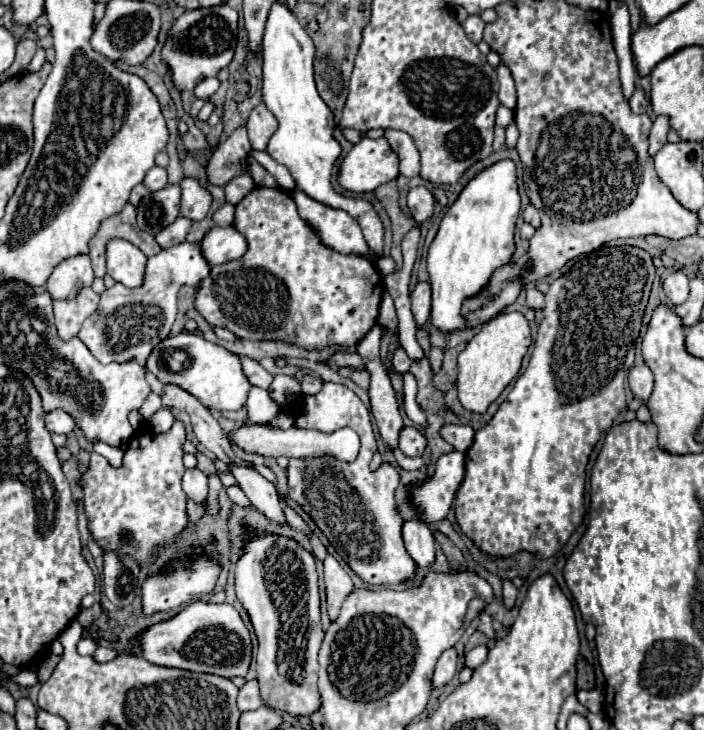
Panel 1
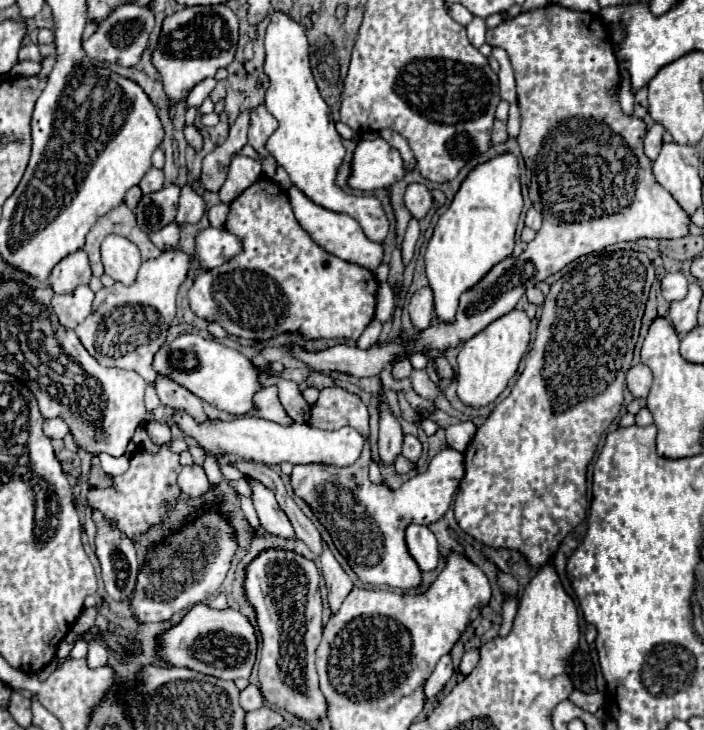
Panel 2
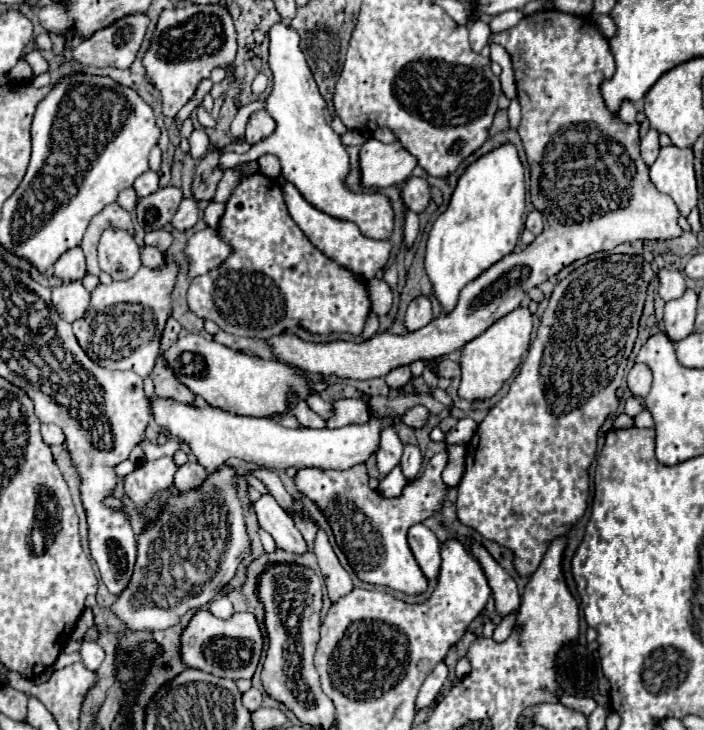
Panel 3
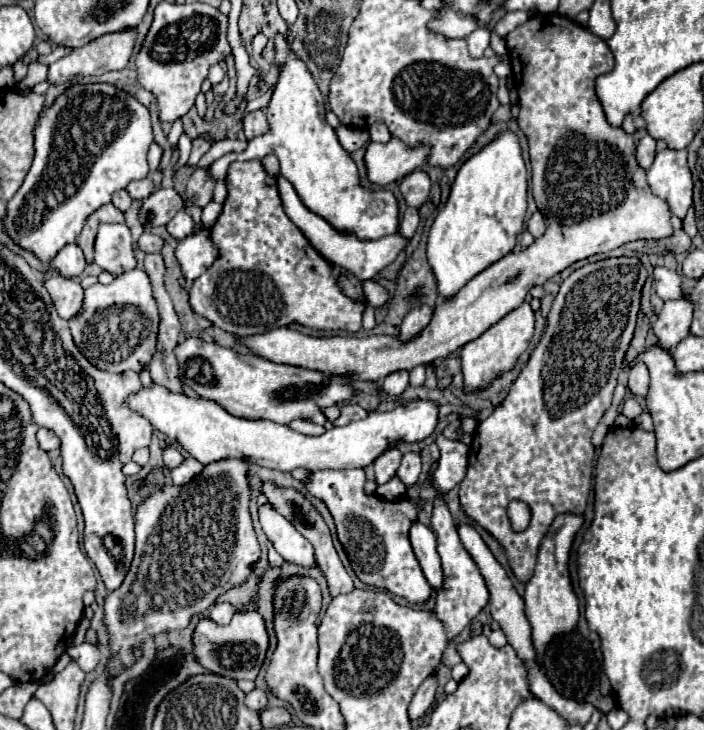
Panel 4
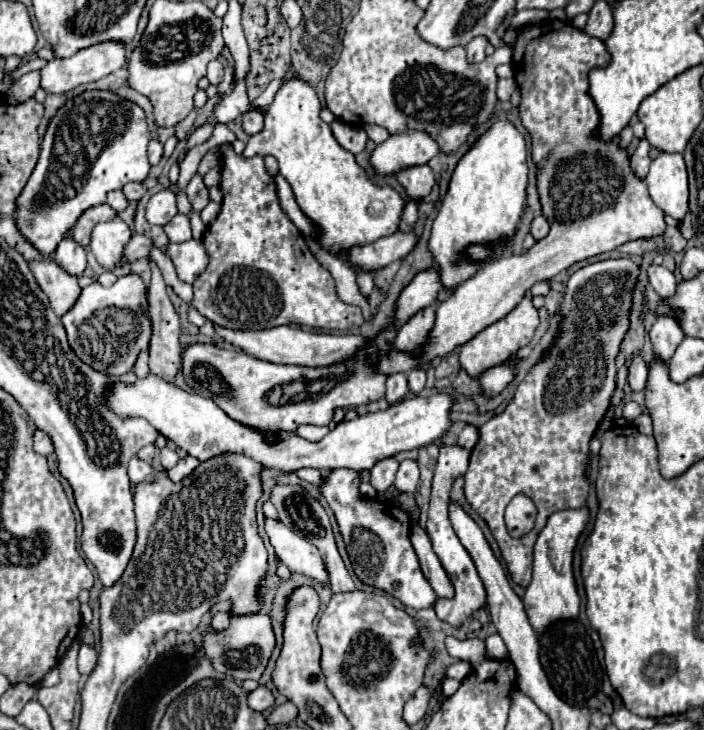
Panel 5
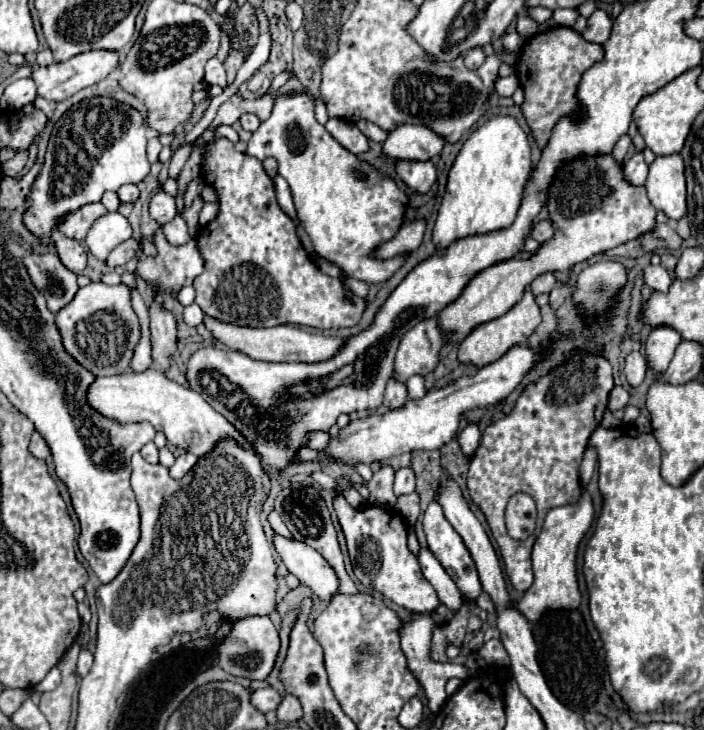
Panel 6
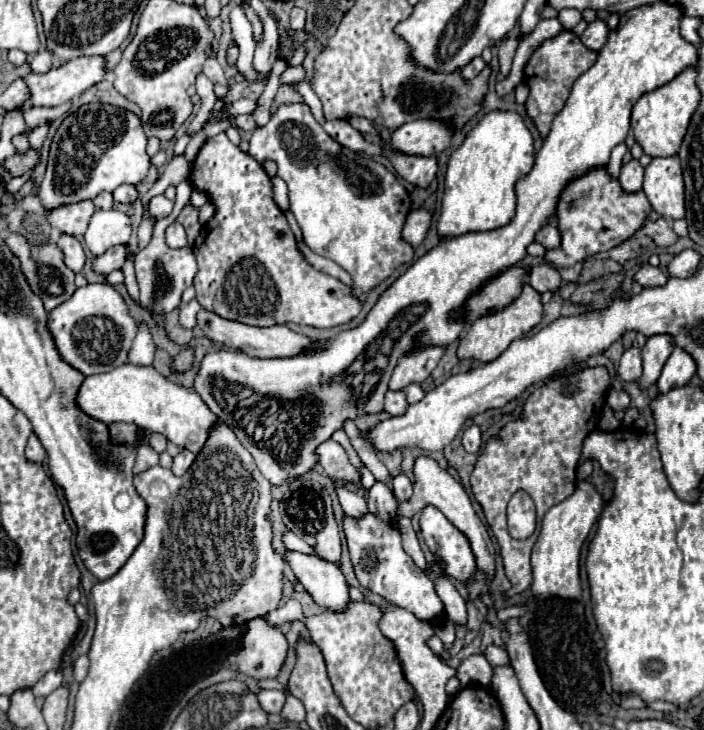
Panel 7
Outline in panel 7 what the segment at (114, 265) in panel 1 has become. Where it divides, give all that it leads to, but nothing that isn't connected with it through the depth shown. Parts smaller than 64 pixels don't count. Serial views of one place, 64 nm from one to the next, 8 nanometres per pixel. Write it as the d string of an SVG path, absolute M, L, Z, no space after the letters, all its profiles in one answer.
M98 210L96 216L92 216L92 220L90 220L84 240L86 240L88 250L94 256L100 256L116 244L128 244L130 232L132 232L130 218L124 212Z

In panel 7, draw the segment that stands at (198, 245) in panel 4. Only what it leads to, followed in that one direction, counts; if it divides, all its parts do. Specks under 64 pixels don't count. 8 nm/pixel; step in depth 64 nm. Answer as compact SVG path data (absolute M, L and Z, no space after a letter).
M188 179L182 181L176 186L176 198L174 208L170 216L162 220L158 220L154 224L154 234L152 240L146 248L142 248L136 254L136 278L138 278L138 286L140 286L140 306L150 310L152 314L166 314L170 310L174 310L180 304L180 296L182 292L192 284L196 272L198 272L198 264L196 264L196 256L192 246L184 246L184 248L170 248L165 242L166 228L172 224L179 216L182 208L190 199L193 188Z

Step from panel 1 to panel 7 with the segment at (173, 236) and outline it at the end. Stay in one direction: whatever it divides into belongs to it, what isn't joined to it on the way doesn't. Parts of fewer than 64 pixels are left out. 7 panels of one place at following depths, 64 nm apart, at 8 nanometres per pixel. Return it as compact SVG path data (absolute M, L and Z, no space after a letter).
M124 244L112 246L94 260L94 270L100 274L110 274L112 270L122 268L122 264L126 262L126 256L128 256L128 246L124 246Z

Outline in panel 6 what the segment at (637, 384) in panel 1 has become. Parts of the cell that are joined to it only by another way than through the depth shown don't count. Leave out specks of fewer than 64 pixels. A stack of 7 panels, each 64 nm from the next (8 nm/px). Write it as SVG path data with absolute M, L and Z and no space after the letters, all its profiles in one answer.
M630 352L626 356L626 364L624 364L624 374L626 380L632 388L640 386L644 382L644 374L646 374L646 360L640 352Z

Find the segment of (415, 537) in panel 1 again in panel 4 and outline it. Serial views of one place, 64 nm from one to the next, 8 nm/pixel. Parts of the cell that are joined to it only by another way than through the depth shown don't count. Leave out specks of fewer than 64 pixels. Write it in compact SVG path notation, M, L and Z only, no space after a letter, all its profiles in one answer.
M414 522L414 526L410 528L410 544L414 548L414 554L422 566L426 580L430 582L430 586L438 590L442 584L442 568L436 550L436 534L422 522Z

